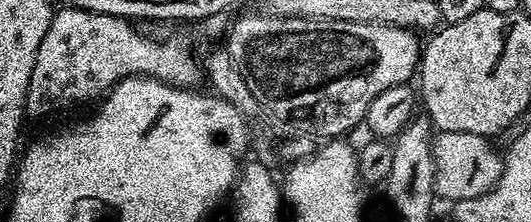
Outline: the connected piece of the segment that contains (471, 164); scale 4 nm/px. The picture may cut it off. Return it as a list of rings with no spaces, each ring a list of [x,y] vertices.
[[[437,131],[432,142],[433,164],[437,166],[435,195],[438,200],[449,199],[450,204],[471,200],[491,190],[502,176],[504,158],[495,151],[486,136],[475,133]]]

